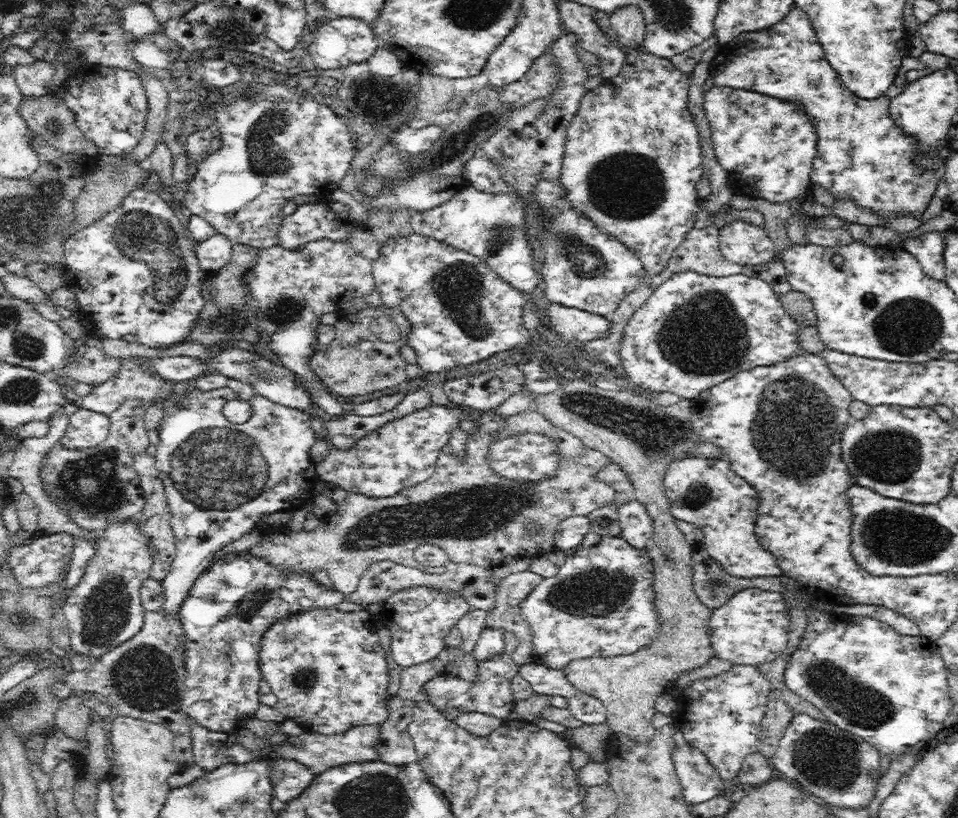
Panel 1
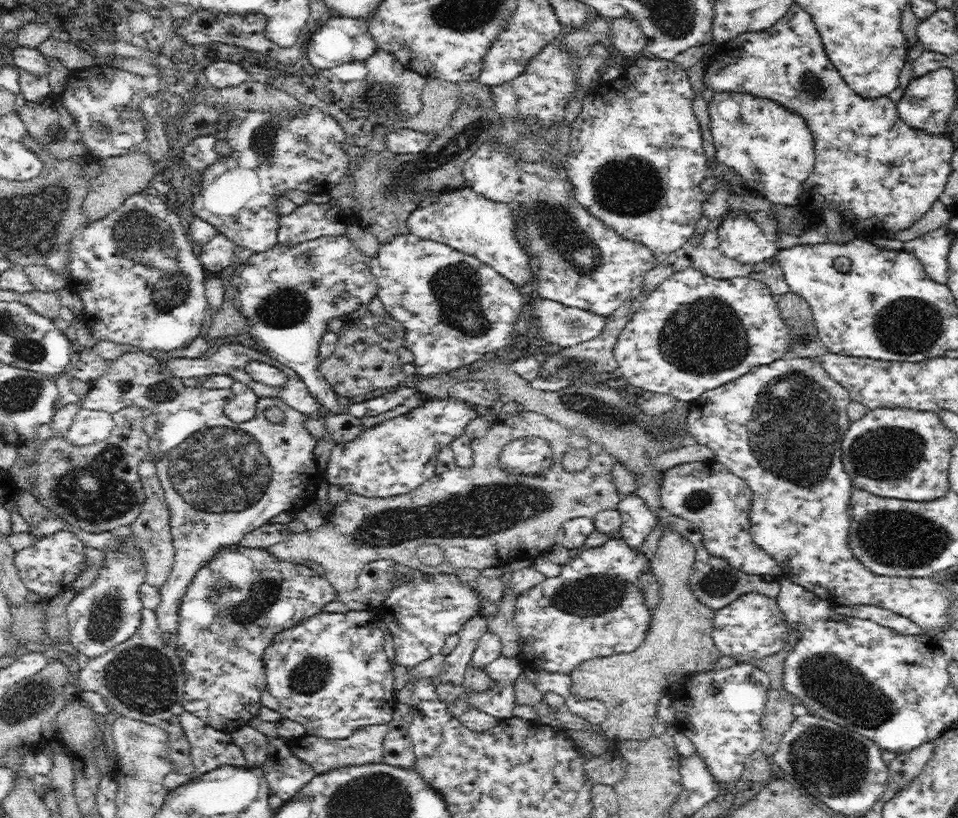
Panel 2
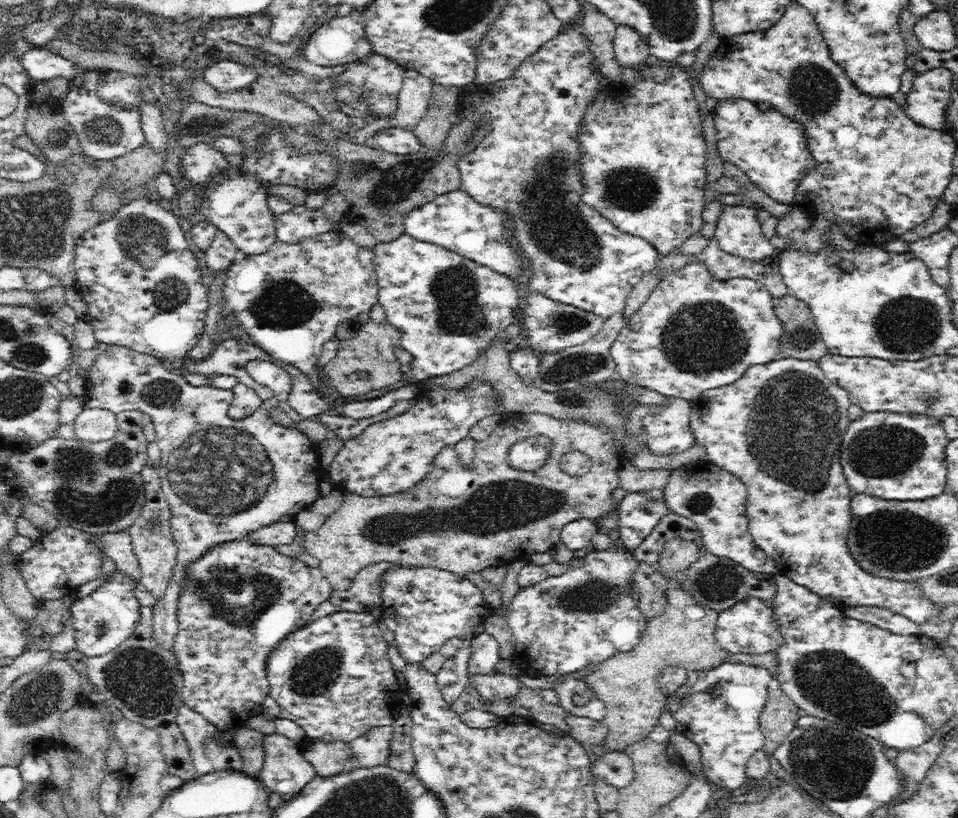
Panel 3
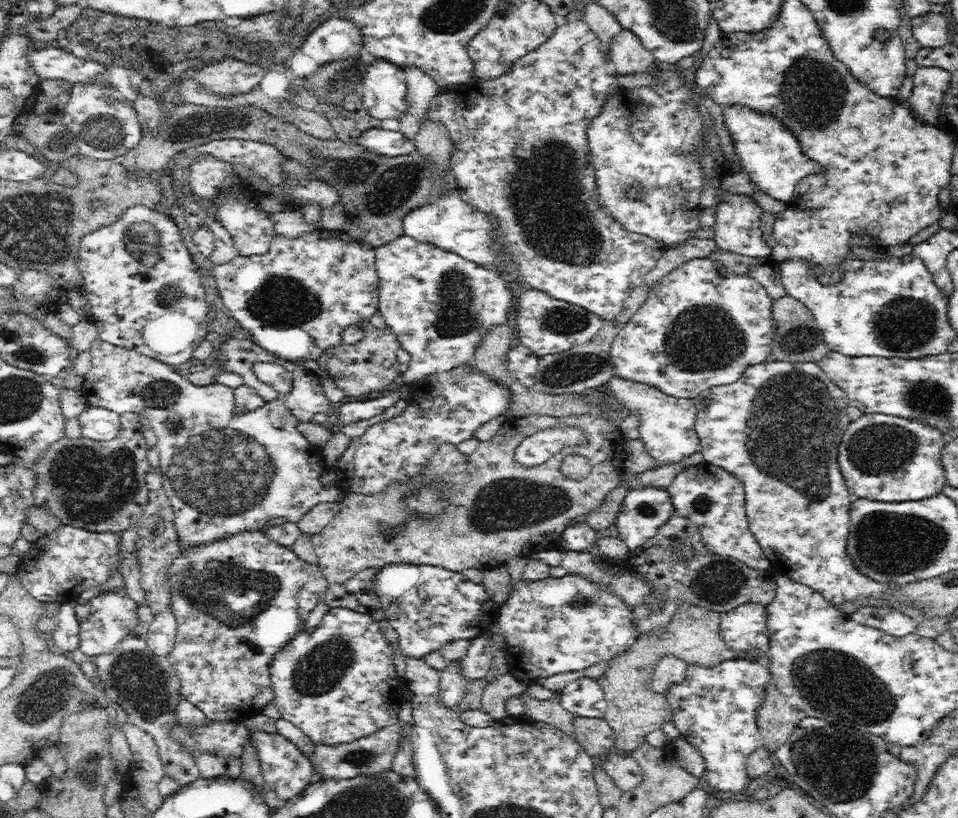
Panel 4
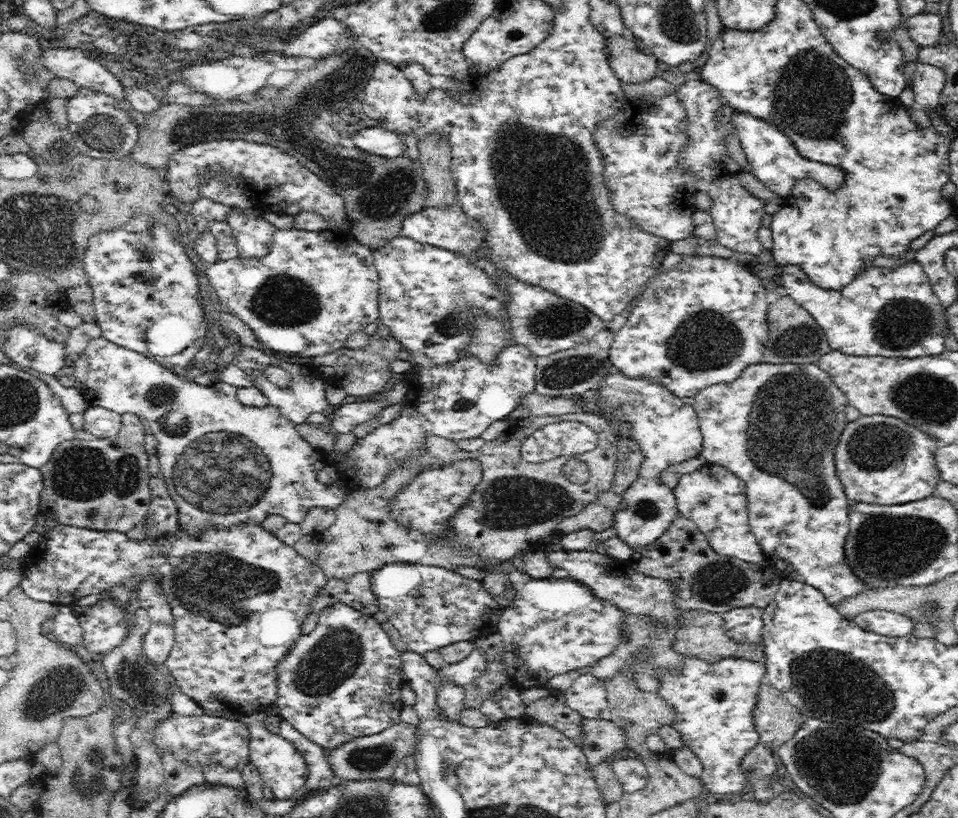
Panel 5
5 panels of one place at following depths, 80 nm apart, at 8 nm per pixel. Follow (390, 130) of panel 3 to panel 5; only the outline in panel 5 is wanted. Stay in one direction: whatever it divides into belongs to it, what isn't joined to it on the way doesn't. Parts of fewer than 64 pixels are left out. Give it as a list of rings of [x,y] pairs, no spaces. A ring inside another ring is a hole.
[[[381,126],[360,130],[352,140],[359,149],[378,156],[396,158],[406,154],[406,143],[401,134]]]

